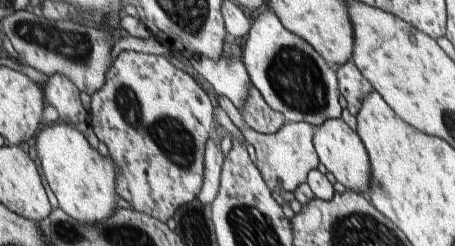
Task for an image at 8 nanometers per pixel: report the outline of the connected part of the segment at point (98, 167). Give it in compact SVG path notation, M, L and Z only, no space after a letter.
M55 122L46 125L34 140L33 153L43 166L48 188L53 191L59 208L81 224L95 224L115 217L119 166L111 156L105 160L93 150L85 136L73 125Z

